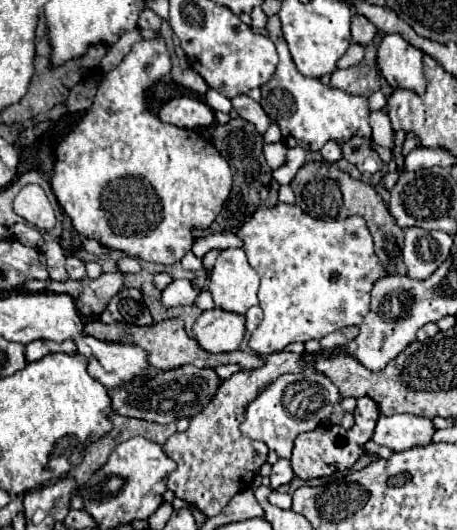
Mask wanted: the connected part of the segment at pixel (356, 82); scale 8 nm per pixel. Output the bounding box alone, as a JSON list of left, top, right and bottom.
[329,44,381,96]

